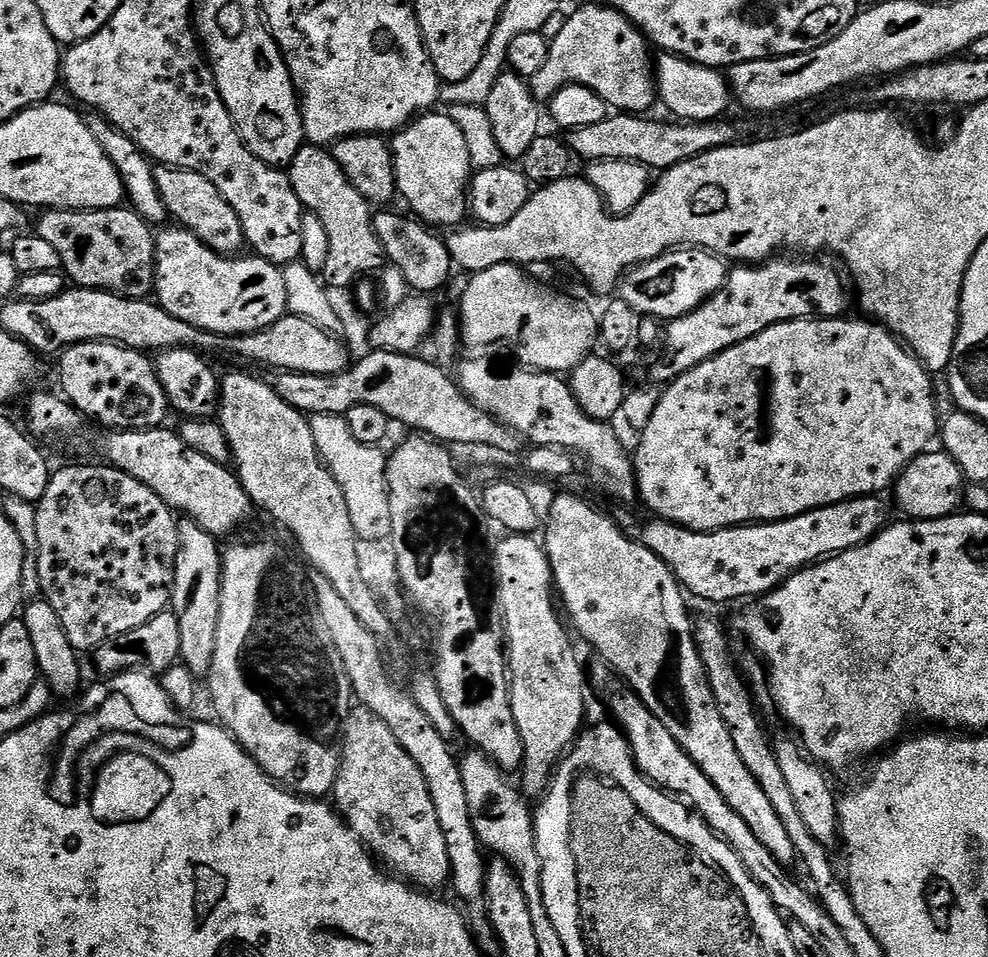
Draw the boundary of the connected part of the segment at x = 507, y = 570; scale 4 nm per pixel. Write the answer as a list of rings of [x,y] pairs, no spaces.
[[[508,534],[503,538],[505,540],[496,548],[494,591],[496,599],[500,601],[500,609],[504,611],[512,709],[524,747],[522,792],[525,797],[540,798],[547,793],[548,785],[552,783],[554,769],[585,727],[586,668],[584,672],[572,649],[569,629],[558,611],[554,599],[552,567],[543,543],[532,534]]]

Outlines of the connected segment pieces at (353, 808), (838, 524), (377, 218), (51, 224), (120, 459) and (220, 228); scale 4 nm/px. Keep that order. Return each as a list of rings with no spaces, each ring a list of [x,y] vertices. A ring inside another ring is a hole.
[[[363,706],[353,707],[342,728],[335,796],[336,811],[385,869],[421,890],[440,890],[436,888],[449,883],[446,838],[442,838],[442,826],[438,826],[438,814],[434,814],[426,778],[422,778],[422,770],[414,766],[414,758],[398,746],[394,734],[390,734],[390,726]]]
[[[879,495],[856,496],[853,500],[815,508],[789,520],[775,520],[769,524],[735,524],[733,528],[719,528],[713,532],[695,532],[659,518],[648,518],[645,524],[639,524],[632,510],[624,506],[615,509],[617,512],[614,512],[614,519],[626,535],[646,546],[646,550],[662,558],[662,562],[666,562],[666,566],[689,597],[697,596],[698,599],[709,600],[712,604],[728,604],[731,600],[747,601],[749,598],[765,596],[808,565],[818,564],[829,556],[857,548],[874,538],[890,520],[880,500],[883,499]]]
[[[392,210],[377,211],[372,218],[378,242],[382,242],[384,247],[387,263],[398,269],[413,293],[433,294],[432,292],[438,291],[451,278],[452,272],[454,273],[450,250],[429,225],[411,215],[399,216],[396,212],[388,211]]]
[[[121,206],[118,208],[50,208],[39,213],[40,216],[36,220],[35,235],[46,238],[46,242],[50,242],[50,246],[54,246],[54,250],[58,250],[60,255],[60,267],[63,275],[75,287],[78,288],[103,288],[106,292],[112,292],[115,296],[125,296],[131,300],[143,300],[153,295],[156,287],[156,236],[149,223],[143,219],[131,206]]]
[[[161,426],[145,432],[108,430],[100,435],[104,436],[97,438],[96,448],[104,455],[105,465],[130,474],[142,486],[150,486],[173,513],[202,526],[206,534],[217,538],[228,536],[238,531],[254,513],[252,500],[235,471],[228,464],[219,464],[206,458],[206,454],[198,454],[198,450],[190,450],[182,442],[179,431],[171,432],[168,426]]]
[[[167,166],[157,167],[155,175],[158,194],[165,204],[169,217],[179,227],[194,233],[207,248],[220,253],[221,256],[235,257],[245,247],[242,222],[238,222],[238,214],[234,214],[234,206],[230,206],[230,202],[226,202],[226,198],[218,194],[218,186],[214,186],[210,178],[202,178],[202,174],[185,168]]]

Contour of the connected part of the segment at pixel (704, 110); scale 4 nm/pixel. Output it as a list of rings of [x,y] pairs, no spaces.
[[[660,52],[654,60],[656,95],[680,122],[704,124],[707,120],[719,120],[728,107],[733,107],[734,97],[728,77],[719,68],[707,68],[669,52]]]

